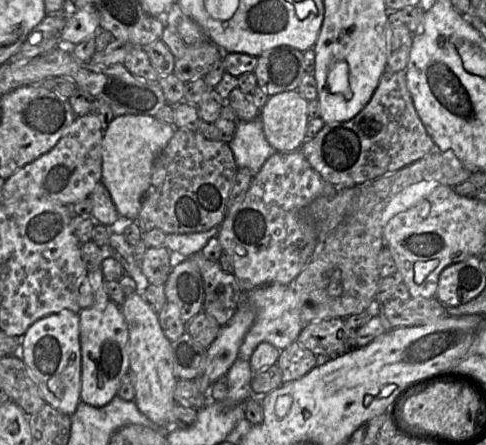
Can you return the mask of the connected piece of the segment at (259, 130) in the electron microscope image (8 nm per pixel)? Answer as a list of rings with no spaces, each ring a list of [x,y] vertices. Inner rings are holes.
[[[260,114],[252,121],[239,121],[234,137],[228,142],[228,145],[233,152],[238,168],[248,168],[252,176],[258,174],[266,160],[277,152],[265,138]]]

